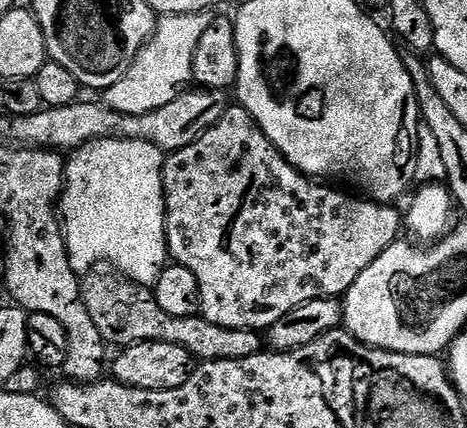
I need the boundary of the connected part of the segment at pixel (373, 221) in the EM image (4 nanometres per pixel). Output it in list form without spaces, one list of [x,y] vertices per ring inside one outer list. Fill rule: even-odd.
[[[231,105],[223,113],[221,120],[207,133],[203,133],[194,143],[183,149],[172,152],[165,160],[165,236],[169,242],[170,256],[181,263],[199,281],[199,297],[201,298],[201,315],[215,325],[223,325],[227,329],[247,329],[261,331],[275,325],[279,317],[287,317],[291,309],[299,309],[299,305],[307,305],[307,301],[316,299],[336,299],[344,296],[346,291],[355,285],[355,277],[379,257],[392,243],[398,242],[400,231],[403,231],[403,215],[393,205],[376,203],[373,199],[360,194],[348,195],[345,191],[336,191],[336,186],[326,185],[297,168],[291,166],[283,157],[283,153],[259,129],[259,125],[240,105]]]

